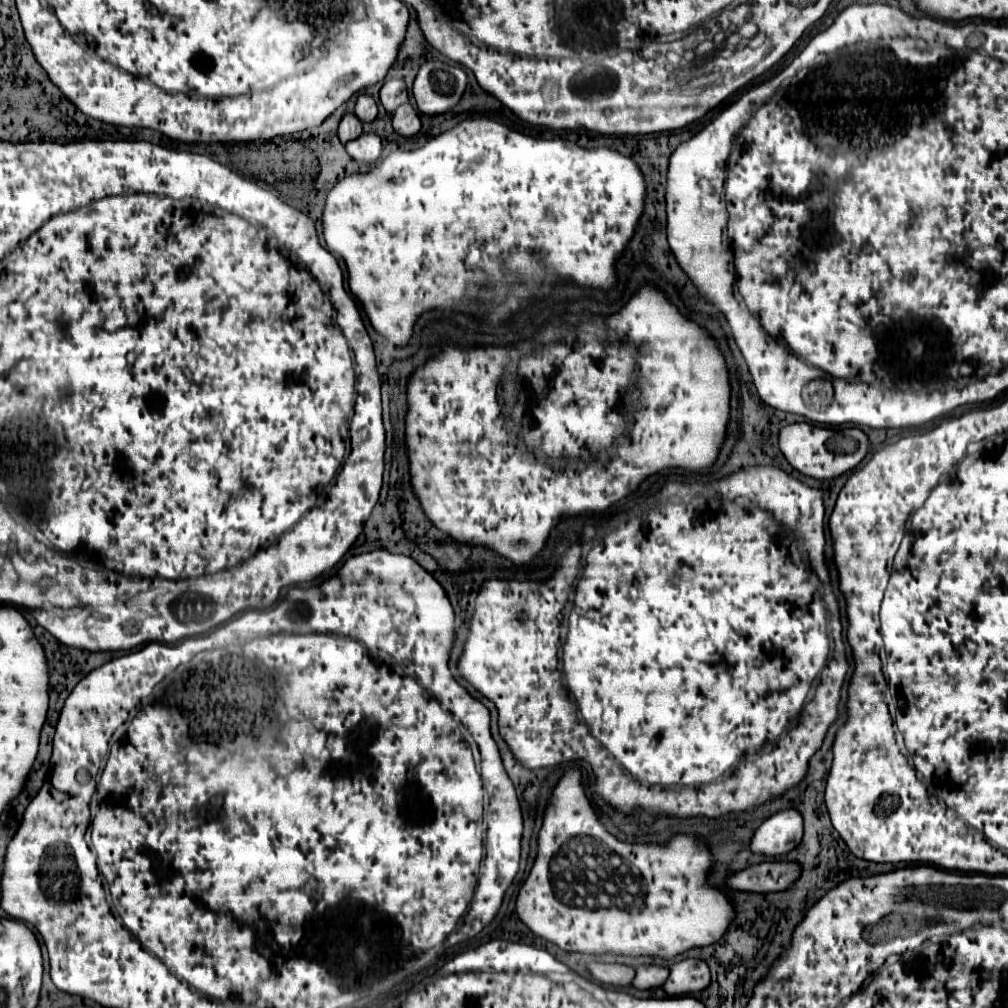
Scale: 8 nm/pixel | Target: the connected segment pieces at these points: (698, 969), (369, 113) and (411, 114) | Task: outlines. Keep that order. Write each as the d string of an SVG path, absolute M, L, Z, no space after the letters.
M685 958L669 966L669 978L663 984L663 990L669 996L691 994L707 988L711 982L709 966L697 958Z
M359 94L357 98L357 106L355 106L355 114L359 114L361 122L373 122L377 118L377 102L373 100L373 96L369 94Z
M405 102L405 106L399 106L399 110L393 114L393 128L401 136L415 136L421 128L419 112L409 102Z

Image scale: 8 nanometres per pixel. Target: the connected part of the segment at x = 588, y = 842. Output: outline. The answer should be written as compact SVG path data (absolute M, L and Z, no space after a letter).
M567 770L565 776L561 778L561 782L557 784L557 788L553 790L553 802L547 806L545 810L545 818L543 818L543 828L539 832L539 854L537 854L537 860L533 864L533 870L529 872L529 878L525 880L523 888L519 890L519 896L517 896L517 914L519 918L541 938L557 944L561 950L567 950L567 952L583 952L583 954L595 954L595 956L601 956L601 954L623 954L623 956L657 956L657 958L673 958L685 950L691 950L691 948L697 948L697 946L709 946L713 942L717 942L731 918L733 918L733 908L725 896L723 890L717 890L717 888L711 888L705 880L707 880L707 870L711 866L711 854L709 850L705 848L705 844L701 844L695 836L691 834L679 834L679 836L673 836L669 840L669 844L665 846L655 846L655 844L627 844L627 842L621 842L617 840L615 836L611 836L599 822L599 816L595 814L591 802L587 800L585 796L585 790L581 786L581 774L579 770Z

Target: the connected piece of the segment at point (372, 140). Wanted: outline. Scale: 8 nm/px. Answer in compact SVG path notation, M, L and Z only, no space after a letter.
M363 132L359 138L345 144L351 158L361 162L375 162L381 154L381 138L375 132Z

